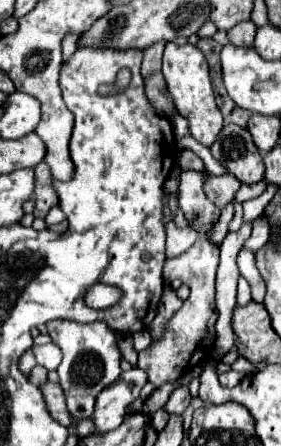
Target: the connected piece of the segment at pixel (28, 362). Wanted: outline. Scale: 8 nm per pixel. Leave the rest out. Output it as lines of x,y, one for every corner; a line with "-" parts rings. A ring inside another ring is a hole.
30,348
30,350
26,350
26,352
22,354
22,358
20,358
20,362
18,362
18,368
20,368
20,372
22,372
22,374
26,374
26,376
28,376
28,372
30,372
34,366
36,366
36,360
34,360
32,348

